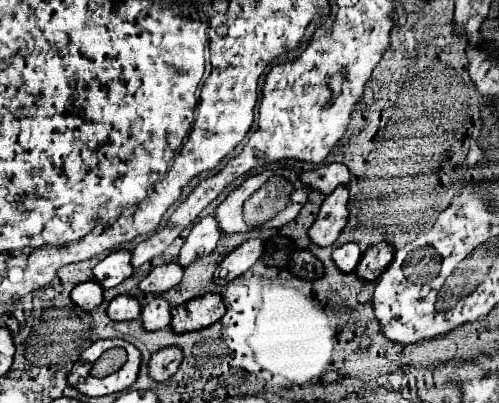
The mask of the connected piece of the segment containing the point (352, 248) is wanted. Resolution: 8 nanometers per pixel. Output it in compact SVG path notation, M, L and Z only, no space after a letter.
M357 241L343 243L333 251L333 261L341 271L353 271L361 259L361 247Z

